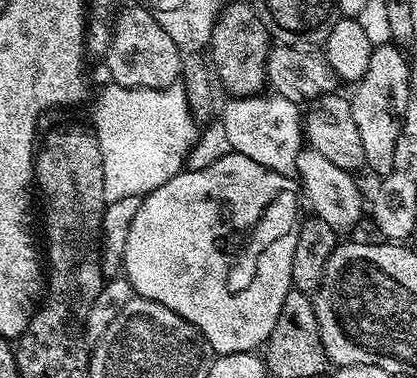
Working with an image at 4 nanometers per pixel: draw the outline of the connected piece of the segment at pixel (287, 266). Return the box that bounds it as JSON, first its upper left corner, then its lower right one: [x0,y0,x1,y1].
[120,151,300,354]

